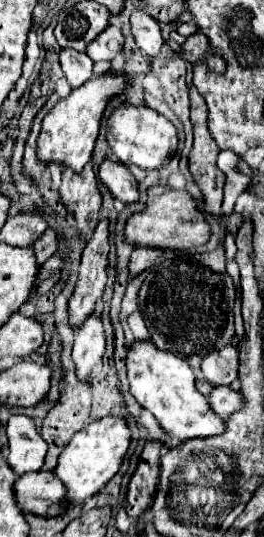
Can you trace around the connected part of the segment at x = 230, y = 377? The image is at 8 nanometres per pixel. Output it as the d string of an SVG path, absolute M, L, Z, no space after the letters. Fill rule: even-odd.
M225 346L203 358L201 370L211 386L227 386L237 378L239 354L235 346Z

